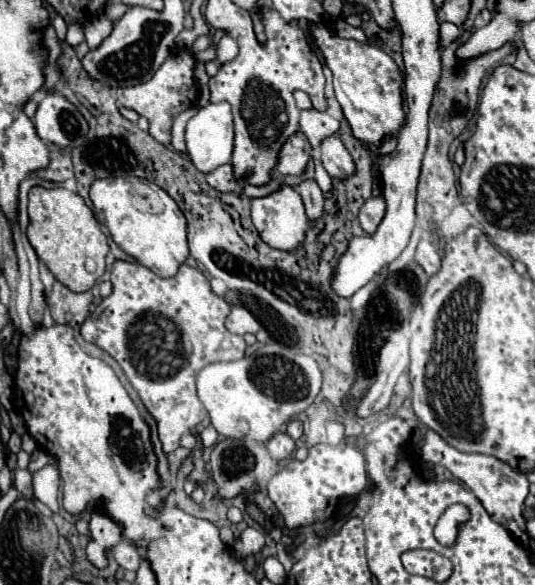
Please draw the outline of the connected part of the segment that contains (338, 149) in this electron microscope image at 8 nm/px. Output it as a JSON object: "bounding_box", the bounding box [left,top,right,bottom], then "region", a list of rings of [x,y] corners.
{"bounding_box":[320,134,354,180],"region":[[[332,134],[320,142],[320,160],[332,178],[342,180],[354,174],[354,162],[338,134]]]}

